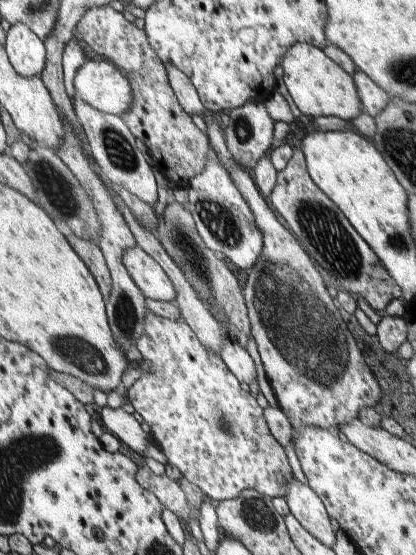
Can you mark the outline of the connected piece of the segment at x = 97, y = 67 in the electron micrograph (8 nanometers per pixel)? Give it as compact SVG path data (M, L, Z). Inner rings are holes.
M87 60L75 70L73 86L85 104L101 112L121 117L132 108L132 85L111 61Z

